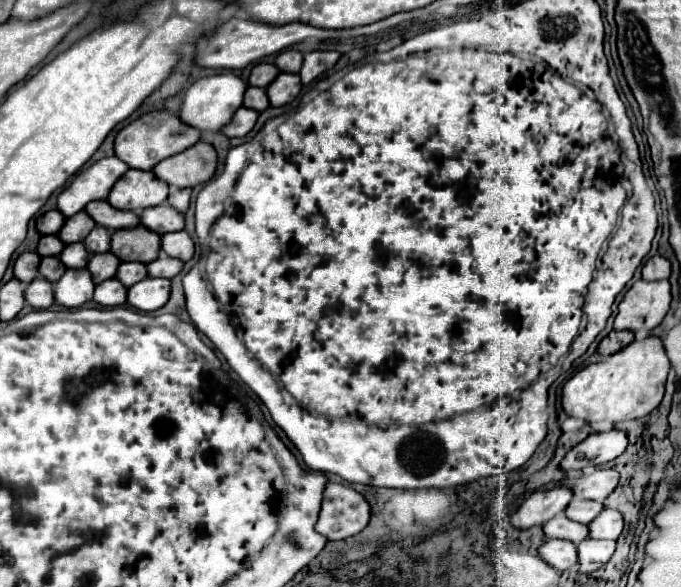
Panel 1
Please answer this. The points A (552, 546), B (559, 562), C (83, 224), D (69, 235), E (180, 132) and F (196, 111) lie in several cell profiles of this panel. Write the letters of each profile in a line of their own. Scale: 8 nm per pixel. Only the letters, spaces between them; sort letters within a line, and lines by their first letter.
A B
C D
E
F

